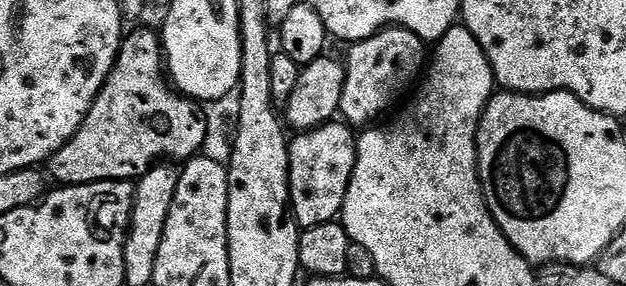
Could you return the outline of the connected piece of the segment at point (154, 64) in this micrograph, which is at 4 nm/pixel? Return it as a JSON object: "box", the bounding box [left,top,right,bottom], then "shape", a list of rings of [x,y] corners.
{"box":[49,27,207,186],"shape":[[[136,27],[123,38],[117,59],[109,71],[103,90],[97,95],[77,135],[51,157],[49,177],[60,186],[88,185],[94,181],[131,181],[138,179],[160,163],[186,162],[196,156],[207,141],[207,121],[198,104],[184,97],[169,84],[165,76],[165,58],[160,34],[154,29]]]}

